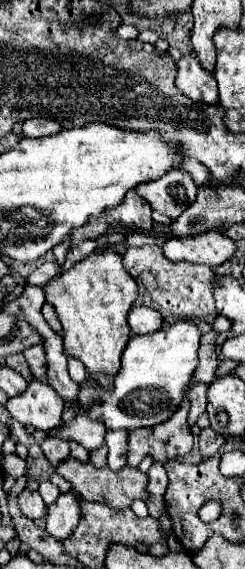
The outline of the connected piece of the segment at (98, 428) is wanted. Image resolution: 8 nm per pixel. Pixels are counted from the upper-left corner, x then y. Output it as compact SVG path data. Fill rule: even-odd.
M80 412L74 420L62 422L58 428L50 430L48 436L58 436L62 440L74 440L82 444L86 450L96 450L104 446L106 432L108 428L102 420L92 420L86 412Z

